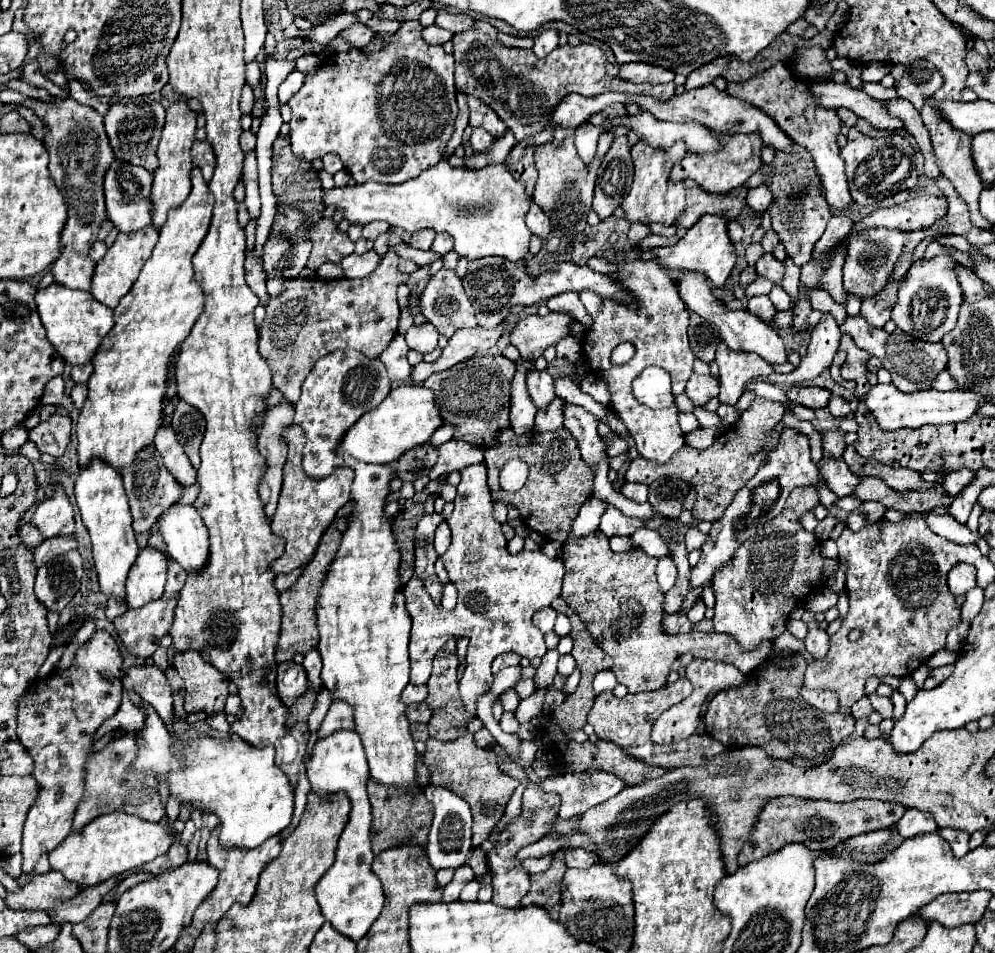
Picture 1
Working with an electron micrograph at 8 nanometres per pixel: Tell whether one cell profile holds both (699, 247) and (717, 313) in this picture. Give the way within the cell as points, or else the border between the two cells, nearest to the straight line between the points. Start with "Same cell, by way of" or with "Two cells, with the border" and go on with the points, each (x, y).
Two cells, with the border (681, 271), (700, 270), (701, 272), (704, 272), (705, 276), (709, 279), (709, 282), (714, 287), (716, 287), (718, 291)

